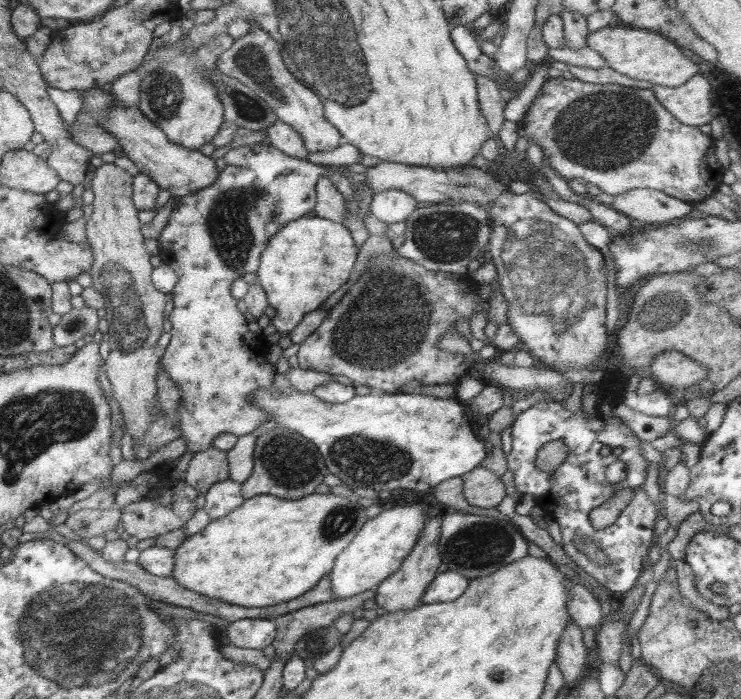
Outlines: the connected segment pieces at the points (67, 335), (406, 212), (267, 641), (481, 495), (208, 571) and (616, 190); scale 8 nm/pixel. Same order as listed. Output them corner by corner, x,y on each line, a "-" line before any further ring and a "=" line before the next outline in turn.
86,306
72,309
61,318
60,323
53,328
55,346
75,345
80,339
91,339
92,335
98,331
97,309
=
386,190
374,194
370,211
380,222
386,225
404,222
417,208
418,202
400,190
=
261,618
240,619
229,623
226,635
230,645
262,650
272,644
276,623
=
481,466
461,478
463,495
472,506
496,508
504,496
507,496
502,479
=
314,492
300,498
300,500
290,500
272,494
259,494
255,497
245,499
241,507
231,510
230,514
227,514
224,518
211,520
199,534
192,534
190,538
186,538
175,550
172,578
176,579
180,585
188,587
188,590
193,590
198,594
212,598
222,598
226,602
240,606
260,608
272,606
279,602
286,602
307,593
308,590
312,590
320,582
322,577
329,574
334,568
336,557
348,546
348,543
358,534
358,531
368,519
366,517
366,509
360,503
356,502
355,497
348,499
344,496
334,495
333,493
318,494
=
561,76
550,78
542,84
526,115
524,129
527,142
534,140
550,167
569,181
584,178
613,196
628,190
648,188
692,204
704,201
719,191
725,169
714,154
716,140
704,134
700,127
678,121
658,102
652,89
592,84

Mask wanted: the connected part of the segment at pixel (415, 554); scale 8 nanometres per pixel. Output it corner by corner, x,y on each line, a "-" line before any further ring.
441,514
428,518
426,525
424,525
424,530
420,531
420,537
416,539
416,545
412,547
412,551
403,560
400,568
374,588
378,594
375,597
375,602
378,604
379,609
396,612
414,609
414,607
422,604
422,597
430,583
436,578
438,566
442,564
440,549
438,549
441,528

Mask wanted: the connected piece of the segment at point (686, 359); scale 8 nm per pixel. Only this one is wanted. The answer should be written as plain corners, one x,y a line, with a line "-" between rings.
670,350
652,357
650,372
660,388
680,394
698,386
706,378
706,368
688,355

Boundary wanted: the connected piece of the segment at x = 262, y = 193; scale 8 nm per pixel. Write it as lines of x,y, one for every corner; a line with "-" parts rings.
268,144
260,148
258,154
250,156
244,166
232,164
220,171
214,185
178,198
172,209
171,218
159,237
162,248
157,256
175,271
178,282
171,291
174,304
169,315
172,338
159,364
180,390
180,432
188,451
204,451
212,446
212,440
218,434
239,437
253,434
260,424
268,421
268,414
260,406
252,404
252,397
258,389
272,388
277,370
265,362
266,352
259,349
260,338
248,328
251,318
236,306
237,300
232,297
230,286
245,274
256,274
268,240
276,234
276,230
315,208
316,182
322,176
334,173
334,168
330,173
326,165
290,157

